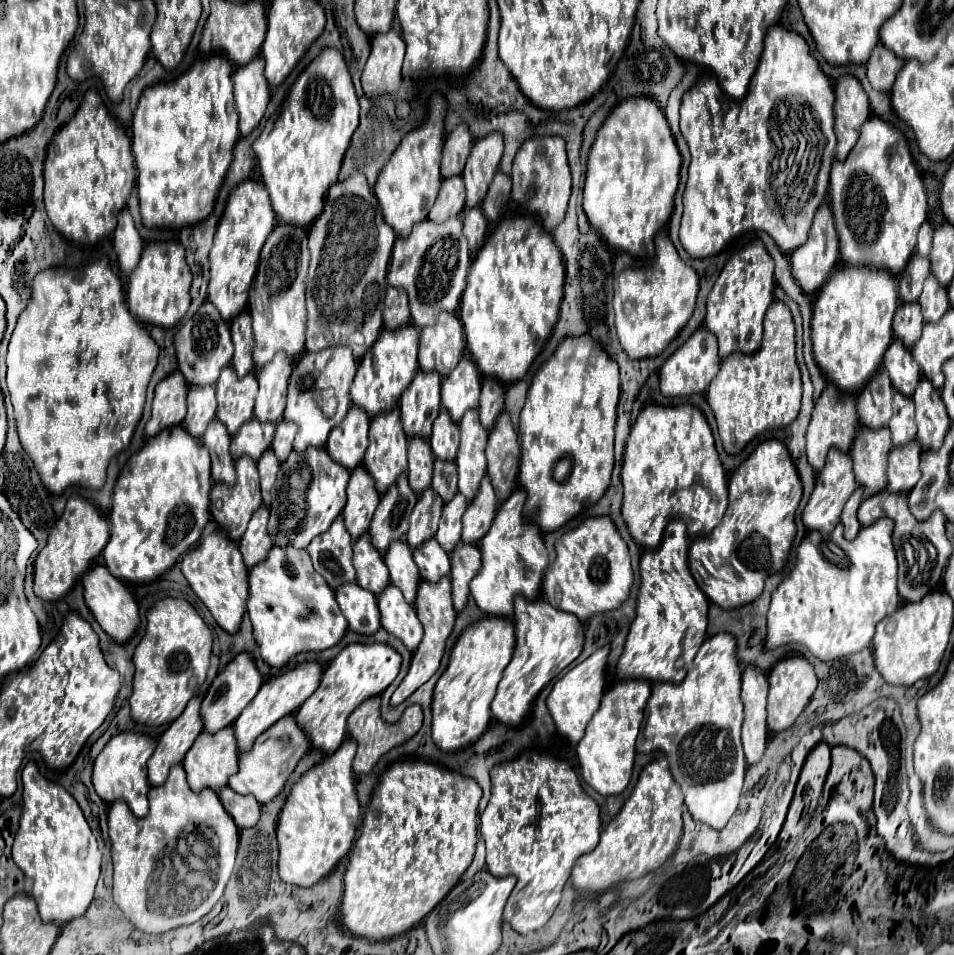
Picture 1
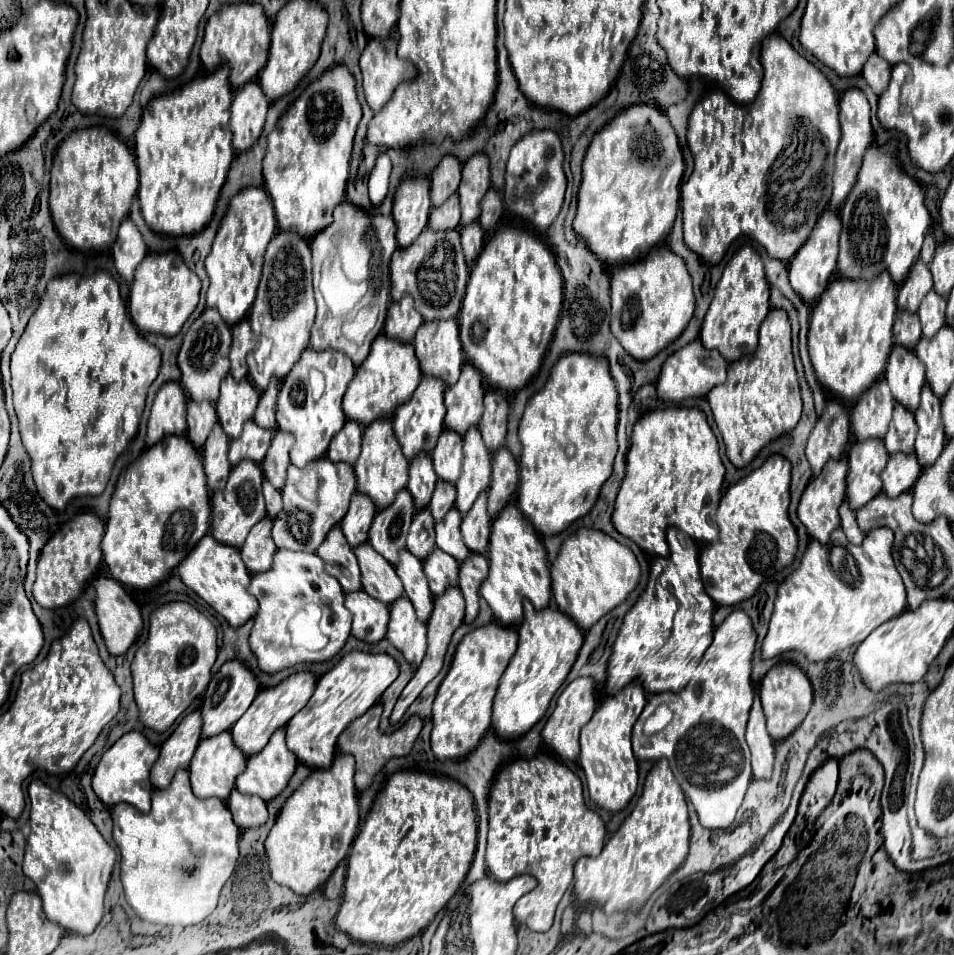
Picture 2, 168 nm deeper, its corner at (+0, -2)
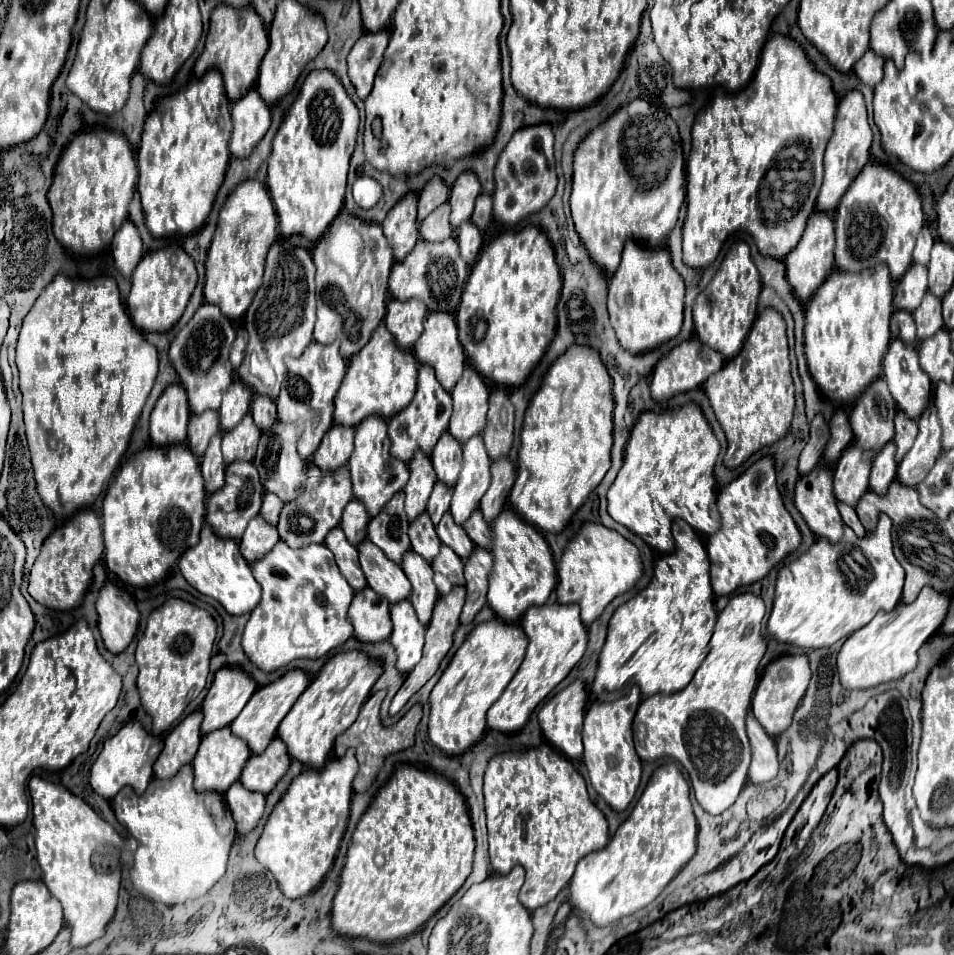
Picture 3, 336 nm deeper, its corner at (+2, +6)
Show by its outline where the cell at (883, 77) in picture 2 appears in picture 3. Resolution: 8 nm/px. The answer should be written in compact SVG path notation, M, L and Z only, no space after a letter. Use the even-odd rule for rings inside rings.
M868 49L864 57L854 65L854 71L862 79L862 83L866 83L868 87L874 87L884 77L884 59L878 57L872 49Z

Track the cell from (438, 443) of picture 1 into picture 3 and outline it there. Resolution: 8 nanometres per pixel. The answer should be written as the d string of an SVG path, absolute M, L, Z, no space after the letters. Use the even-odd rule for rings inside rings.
M442 433L430 459L432 459L438 481L446 483L448 487L454 487L460 473L460 463L462 463L460 443L450 433Z

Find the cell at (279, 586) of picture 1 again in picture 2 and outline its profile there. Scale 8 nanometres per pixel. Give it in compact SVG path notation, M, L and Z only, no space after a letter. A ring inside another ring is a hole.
M278 549L272 569L254 573L250 591L258 597L260 609L250 633L250 649L264 673L278 673L296 663L332 659L350 637L350 613L344 607L344 591L336 577L324 569L316 553Z

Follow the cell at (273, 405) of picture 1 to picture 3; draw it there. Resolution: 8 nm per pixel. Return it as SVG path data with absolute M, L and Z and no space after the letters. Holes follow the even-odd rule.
M254 397L252 401L252 417L254 423L264 431L272 423L276 423L276 403L270 401L270 397Z

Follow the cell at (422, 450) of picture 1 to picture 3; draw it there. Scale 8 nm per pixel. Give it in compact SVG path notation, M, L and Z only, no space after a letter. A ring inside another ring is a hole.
M414 453L412 461L408 463L408 469L410 469L410 479L404 487L406 493L404 505L406 505L406 515L412 521L426 509L426 501L436 483L436 473L432 469L430 457L424 453Z

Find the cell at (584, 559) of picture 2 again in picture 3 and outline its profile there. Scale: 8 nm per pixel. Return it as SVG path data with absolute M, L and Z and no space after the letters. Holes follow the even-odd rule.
M584 523L578 535L568 541L556 571L558 603L578 603L582 623L590 625L614 597L628 591L642 577L642 561L638 549L620 533L600 523Z

